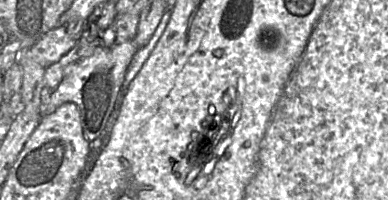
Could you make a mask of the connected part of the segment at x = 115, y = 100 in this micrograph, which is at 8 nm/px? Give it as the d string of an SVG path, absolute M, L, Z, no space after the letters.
M128 40L109 47L98 47L91 55L71 64L60 84L45 96L41 104L42 115L52 113L65 102L72 102L79 109L85 139L95 141L105 130L114 110L117 114L120 108L125 75L137 51L135 42Z

